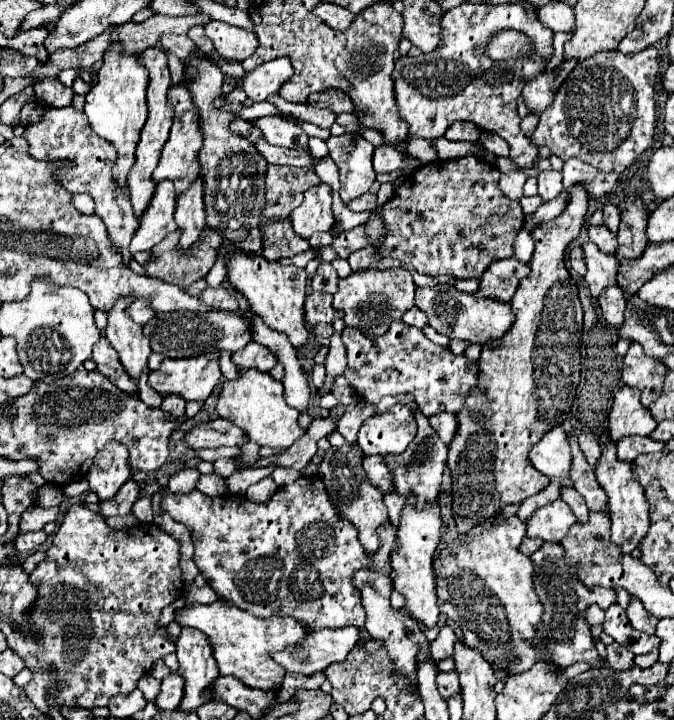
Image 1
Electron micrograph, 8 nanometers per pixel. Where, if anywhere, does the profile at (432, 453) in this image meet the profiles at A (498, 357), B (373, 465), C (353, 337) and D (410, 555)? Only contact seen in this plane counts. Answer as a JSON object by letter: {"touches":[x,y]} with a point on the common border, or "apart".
{"A":{"touches":[446,456]},"B":{"touches":[391,473]},"C":{"touches":[415,402]},"D":{"touches":[414,495]}}

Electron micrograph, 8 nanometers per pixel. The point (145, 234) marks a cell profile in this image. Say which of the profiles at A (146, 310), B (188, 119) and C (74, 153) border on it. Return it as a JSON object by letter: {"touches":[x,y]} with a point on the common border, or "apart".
{"A":"apart","B":{"touches":[171,182]},"C":{"touches":[133,237]}}

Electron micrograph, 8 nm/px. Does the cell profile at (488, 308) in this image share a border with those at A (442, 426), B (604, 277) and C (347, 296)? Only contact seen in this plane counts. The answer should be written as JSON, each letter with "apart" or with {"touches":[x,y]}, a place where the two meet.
{"A":"apart","B":"apart","C":{"touches":[414,296]}}

